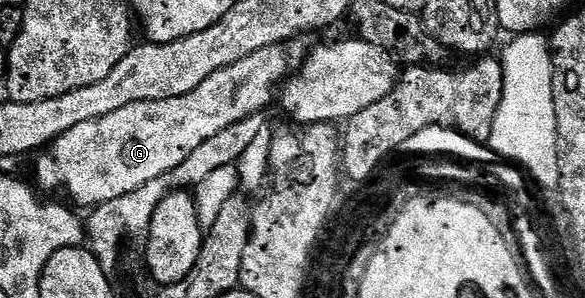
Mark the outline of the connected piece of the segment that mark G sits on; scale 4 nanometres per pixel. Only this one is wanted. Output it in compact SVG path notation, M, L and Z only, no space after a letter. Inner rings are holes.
M295 37L283 43L268 45L268 49L260 49L252 53L252 57L244 57L244 61L236 61L236 65L228 65L212 73L208 81L196 85L196 89L184 97L168 97L164 101L136 101L132 105L124 105L124 109L116 109L116 113L108 113L92 121L80 121L80 125L68 129L68 133L55 139L37 156L38 164L34 167L34 175L39 183L37 186L43 192L58 191L63 187L79 203L77 206L85 209L96 208L101 203L132 193L148 181L182 165L209 138L245 118L263 114L273 99L275 102L286 80L306 62L306 41L305 38Z

